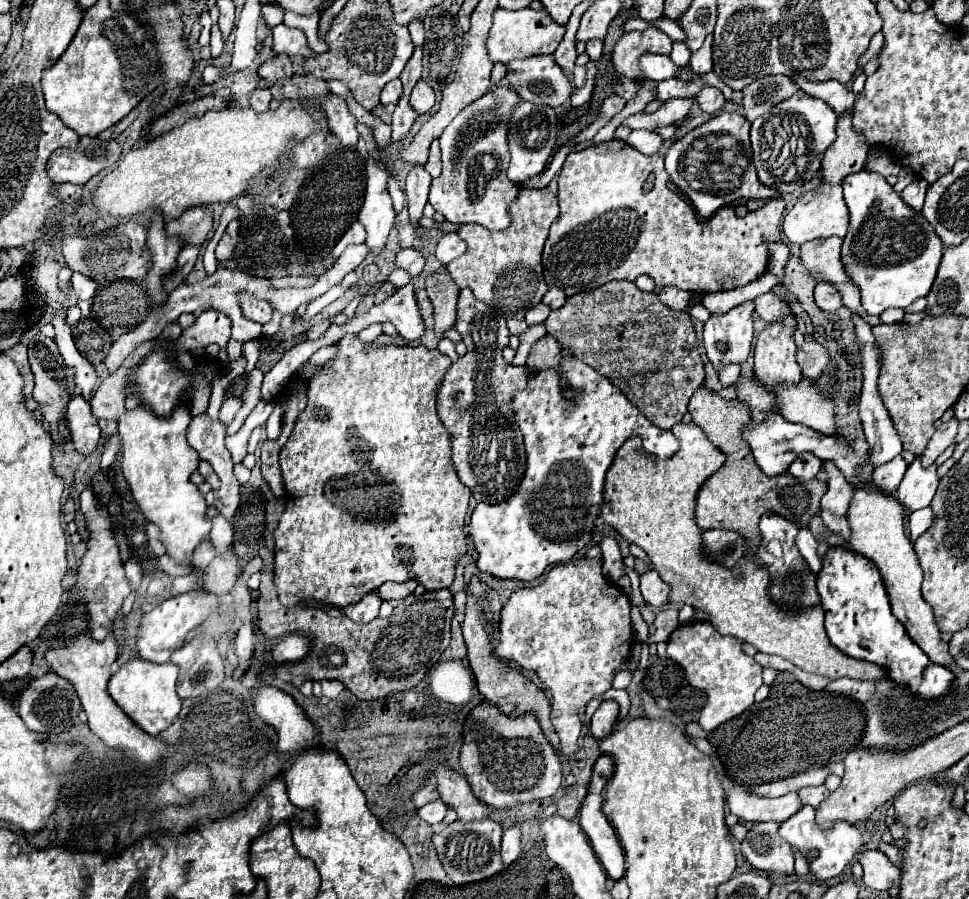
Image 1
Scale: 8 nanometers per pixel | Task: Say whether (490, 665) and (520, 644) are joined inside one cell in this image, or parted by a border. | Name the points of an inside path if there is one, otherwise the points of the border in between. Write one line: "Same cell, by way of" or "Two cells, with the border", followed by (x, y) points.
Two cells, with the border (504, 602), (500, 616), (499, 644), (495, 649), (495, 655), (498, 655), (500, 658), (503, 658), (506, 662), (509, 663)

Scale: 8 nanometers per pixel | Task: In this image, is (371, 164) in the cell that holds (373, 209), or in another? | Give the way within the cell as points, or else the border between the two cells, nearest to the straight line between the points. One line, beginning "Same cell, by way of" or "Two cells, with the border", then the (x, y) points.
Same cell, by way of (375, 187)

